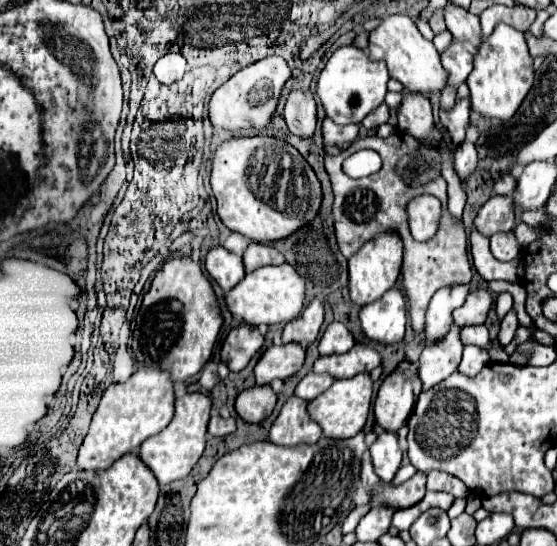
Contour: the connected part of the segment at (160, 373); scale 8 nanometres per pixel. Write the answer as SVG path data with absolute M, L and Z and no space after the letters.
M151 366L139 368L129 380L111 384L105 390L99 408L93 414L89 432L79 448L77 466L83 470L109 468L123 454L137 450L143 444L143 440L159 434L171 422L173 414L175 414L175 392L169 372Z

